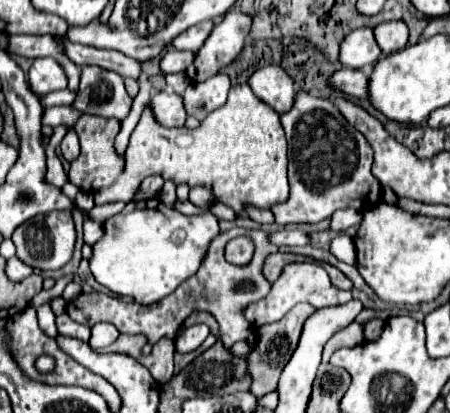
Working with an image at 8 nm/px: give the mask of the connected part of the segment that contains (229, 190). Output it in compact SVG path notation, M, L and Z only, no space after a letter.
M248 84L232 86L226 104L202 120L202 126L196 130L164 128L156 122L148 102L130 136L124 172L110 188L95 192L94 202L96 205L117 201L129 203L148 174L164 174L166 180L172 178L176 184L212 184L218 202L232 206L238 216L244 214L244 204L270 208L288 198L286 146L278 112L260 102Z

